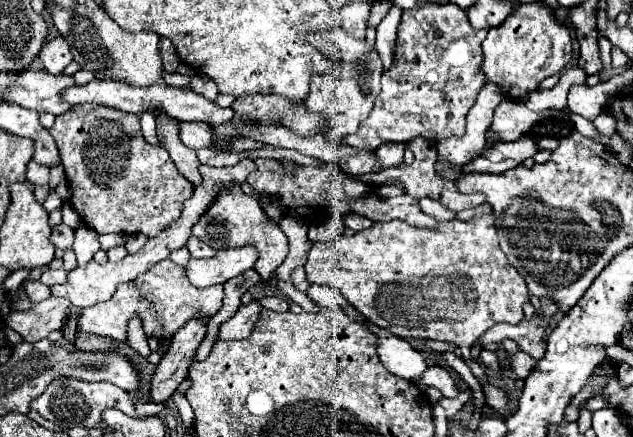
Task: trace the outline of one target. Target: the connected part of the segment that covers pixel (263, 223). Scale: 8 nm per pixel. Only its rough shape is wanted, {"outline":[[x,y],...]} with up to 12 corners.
{"outline":[[239,184],[223,188],[191,236],[211,248],[253,244],[267,282],[287,236]]}

